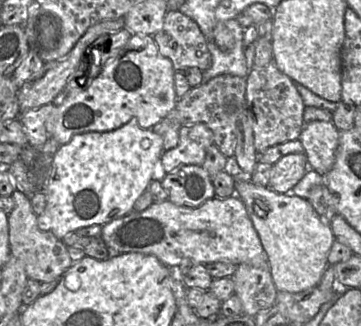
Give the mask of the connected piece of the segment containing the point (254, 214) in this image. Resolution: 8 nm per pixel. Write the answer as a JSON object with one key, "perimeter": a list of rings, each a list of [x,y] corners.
{"perimeter":[[[235,181],[235,195],[246,206],[248,215],[259,235],[262,246],[269,259],[269,269],[278,291],[299,293],[319,284],[326,267],[329,251],[335,241],[331,225],[325,224],[311,203],[299,196],[280,194],[271,188],[255,185],[250,181]]]}

